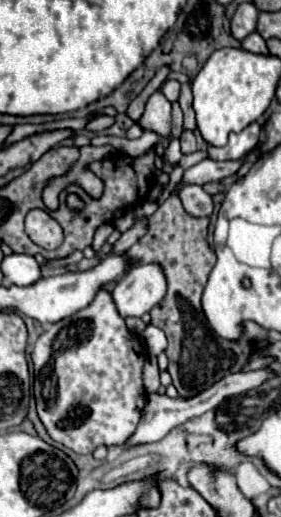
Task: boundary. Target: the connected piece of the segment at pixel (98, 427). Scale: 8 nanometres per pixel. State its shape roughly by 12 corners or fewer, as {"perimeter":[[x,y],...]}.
{"perimeter":[[105,289],[35,341],[49,437],[123,445],[147,353]]}

